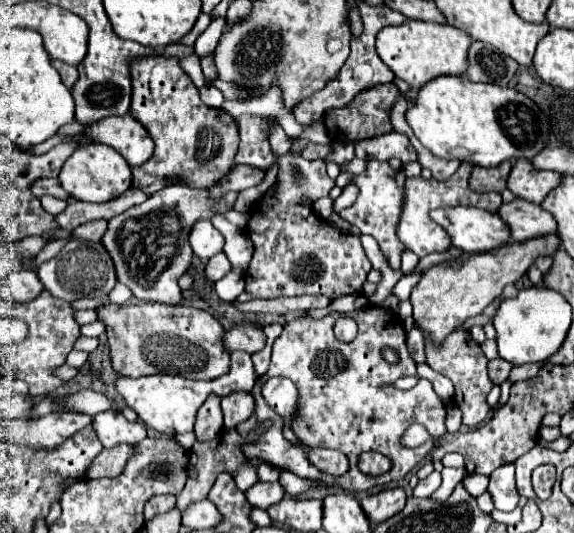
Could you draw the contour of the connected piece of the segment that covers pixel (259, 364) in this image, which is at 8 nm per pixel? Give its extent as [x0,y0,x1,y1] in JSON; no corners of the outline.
[252,339,274,375]

